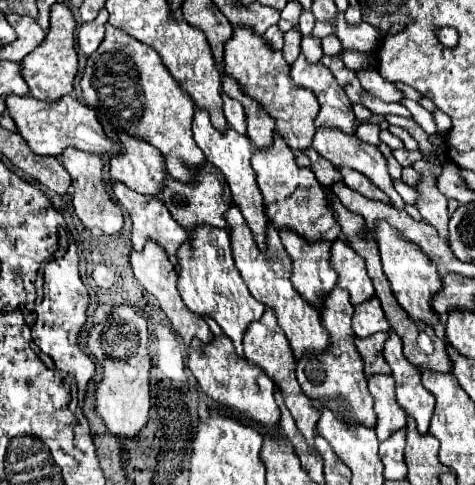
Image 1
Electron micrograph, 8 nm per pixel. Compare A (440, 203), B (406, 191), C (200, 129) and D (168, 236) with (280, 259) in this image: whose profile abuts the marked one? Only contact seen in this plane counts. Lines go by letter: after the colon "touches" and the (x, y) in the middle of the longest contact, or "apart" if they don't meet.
A: apart
B: apart
C: touches (251, 230)
D: apart

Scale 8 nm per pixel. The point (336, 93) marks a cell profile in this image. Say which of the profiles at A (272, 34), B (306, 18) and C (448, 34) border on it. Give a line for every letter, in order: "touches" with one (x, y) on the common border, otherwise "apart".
A: apart
B: apart
C: apart

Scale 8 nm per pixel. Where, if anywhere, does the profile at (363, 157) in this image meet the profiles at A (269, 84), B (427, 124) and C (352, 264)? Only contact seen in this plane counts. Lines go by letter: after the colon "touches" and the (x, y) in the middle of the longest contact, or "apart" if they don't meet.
A: touches (313, 136)
B: apart
C: apart

